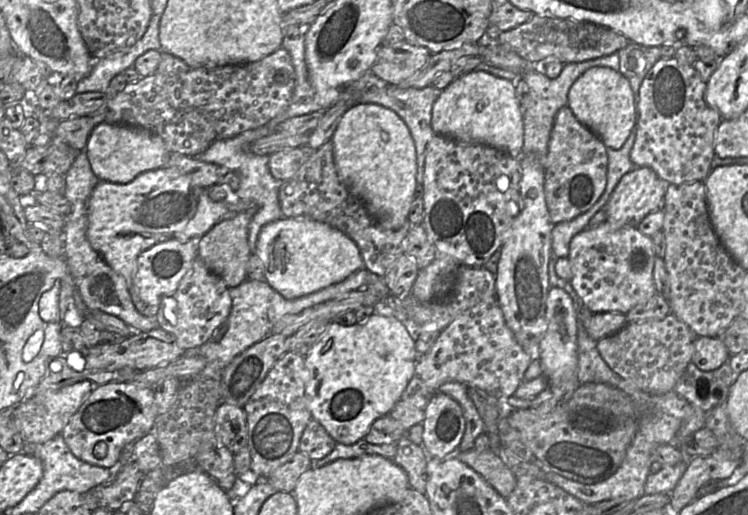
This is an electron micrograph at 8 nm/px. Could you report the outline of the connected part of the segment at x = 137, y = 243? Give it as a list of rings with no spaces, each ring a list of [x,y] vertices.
[[[161,167],[146,171],[126,184],[99,181],[88,202],[86,235],[91,247],[124,278],[137,311],[145,317],[156,318],[157,307],[144,303],[133,283],[139,254],[167,240],[199,239],[221,220],[236,216],[233,205],[212,200],[206,188],[193,184],[178,168]]]

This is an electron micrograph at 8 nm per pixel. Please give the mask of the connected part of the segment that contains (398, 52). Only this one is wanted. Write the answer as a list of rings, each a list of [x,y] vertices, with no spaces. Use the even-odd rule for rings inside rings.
[[[405,40],[392,46],[380,46],[370,71],[390,85],[398,86],[427,63],[431,52]]]

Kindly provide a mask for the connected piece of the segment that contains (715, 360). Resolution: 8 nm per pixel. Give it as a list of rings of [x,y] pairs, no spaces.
[[[700,336],[696,340],[692,362],[702,371],[712,371],[728,362],[730,354],[719,337]]]

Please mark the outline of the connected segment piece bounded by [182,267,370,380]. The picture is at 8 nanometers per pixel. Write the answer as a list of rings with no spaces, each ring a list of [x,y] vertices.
[[[362,267],[344,280],[333,283],[313,293],[295,298],[286,299],[276,292],[268,283],[246,279],[240,285],[229,288],[232,300],[232,308],[227,318],[228,329],[221,339],[214,342],[206,342],[200,347],[185,350],[184,357],[201,356],[206,365],[199,377],[220,380],[226,366],[240,353],[272,334],[275,324],[286,315],[296,315],[302,310],[340,296],[344,293],[356,290],[368,282],[370,271]]]

